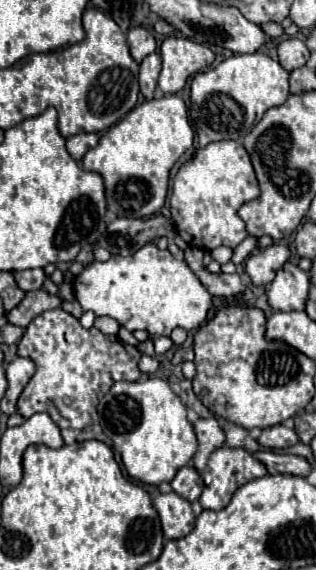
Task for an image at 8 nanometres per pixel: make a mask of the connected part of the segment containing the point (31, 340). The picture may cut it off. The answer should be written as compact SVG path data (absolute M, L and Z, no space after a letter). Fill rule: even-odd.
M61 308L37 316L25 336L19 340L19 356L35 362L35 374L19 396L17 410L21 416L45 412L59 428L83 430L97 420L97 404L117 380L137 380L141 376L137 362L141 352L135 346L121 344L119 338L107 336L97 328L85 330L77 318Z

